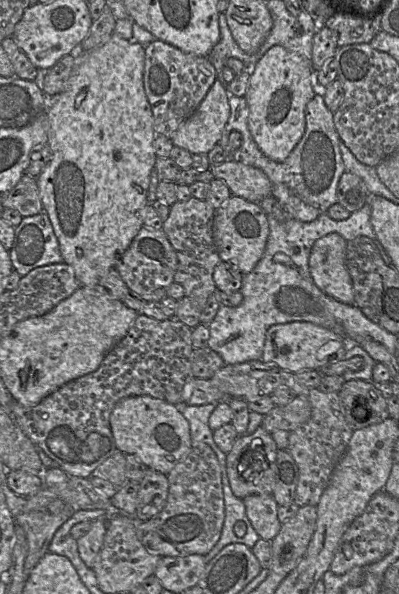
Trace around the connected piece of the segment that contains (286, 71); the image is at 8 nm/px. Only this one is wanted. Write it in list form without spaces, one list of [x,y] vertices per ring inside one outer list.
[[[272,46],[257,61],[244,97],[249,107],[249,131],[265,156],[276,162],[289,156],[305,132],[306,106],[318,90],[310,60],[283,46]]]

